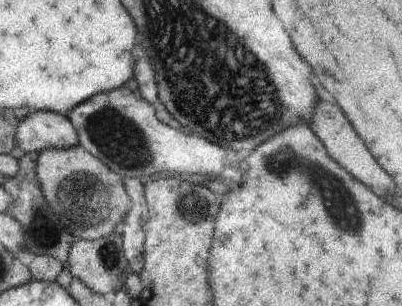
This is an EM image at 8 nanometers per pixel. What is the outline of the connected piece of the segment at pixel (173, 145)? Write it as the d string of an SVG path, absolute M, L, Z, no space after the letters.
M132 78L118 89L95 95L74 107L66 116L76 128L81 146L122 179L149 180L160 171L170 173L204 173L220 179L242 183L236 153L204 137L186 135L162 123L153 105L146 101Z

